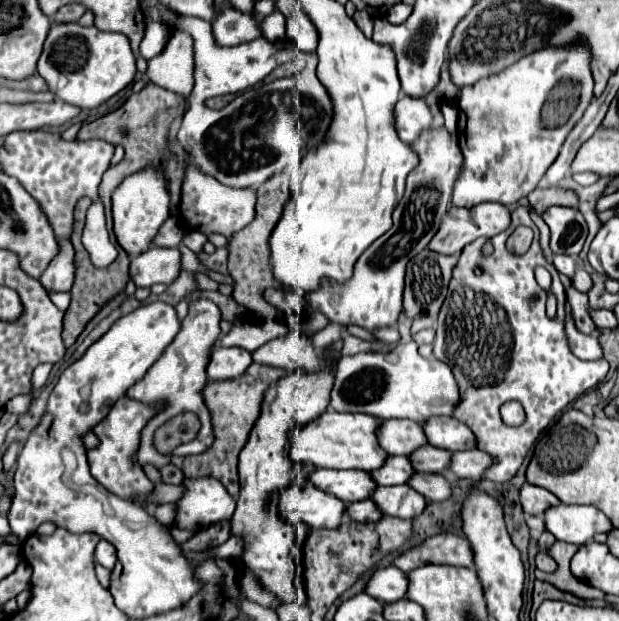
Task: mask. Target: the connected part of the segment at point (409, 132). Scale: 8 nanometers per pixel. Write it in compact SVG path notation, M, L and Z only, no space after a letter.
M400 96L398 104L394 106L394 130L398 132L398 138L406 144L412 144L418 134L432 126L432 114L424 100L414 100L410 96Z

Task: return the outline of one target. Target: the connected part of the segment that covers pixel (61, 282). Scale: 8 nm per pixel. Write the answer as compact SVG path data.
M58 240L58 254L56 258L48 264L48 268L42 272L40 282L48 290L58 290L58 292L68 292L74 282L74 246L70 240Z

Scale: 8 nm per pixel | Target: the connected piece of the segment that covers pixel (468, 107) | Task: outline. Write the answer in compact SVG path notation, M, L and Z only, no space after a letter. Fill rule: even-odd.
M572 44L570 48L542 48L494 76L462 88L458 98L458 134L460 148L464 152L464 166L454 186L452 206L472 208L482 202L500 202L510 206L528 196L556 160L574 124L582 118L586 110L584 106L590 104L586 100L592 96L592 86L590 50L586 44ZM562 80L574 80L574 84L578 84L578 112L574 112L566 124L546 128L546 124L542 124L542 100L546 100L550 88ZM462 116L466 120L464 130Z

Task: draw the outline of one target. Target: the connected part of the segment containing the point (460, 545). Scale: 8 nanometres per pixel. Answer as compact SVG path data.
M436 534L426 538L416 548L410 548L402 556L398 556L394 564L404 572L410 572L426 564L450 564L472 568L474 556L466 538L456 534Z

